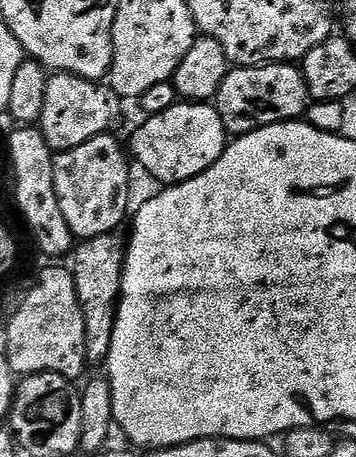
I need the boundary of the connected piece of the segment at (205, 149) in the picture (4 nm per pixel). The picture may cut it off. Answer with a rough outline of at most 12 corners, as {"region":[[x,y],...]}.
{"region":[[209,102],[148,115],[130,157],[160,185],[207,171],[227,150]]}

